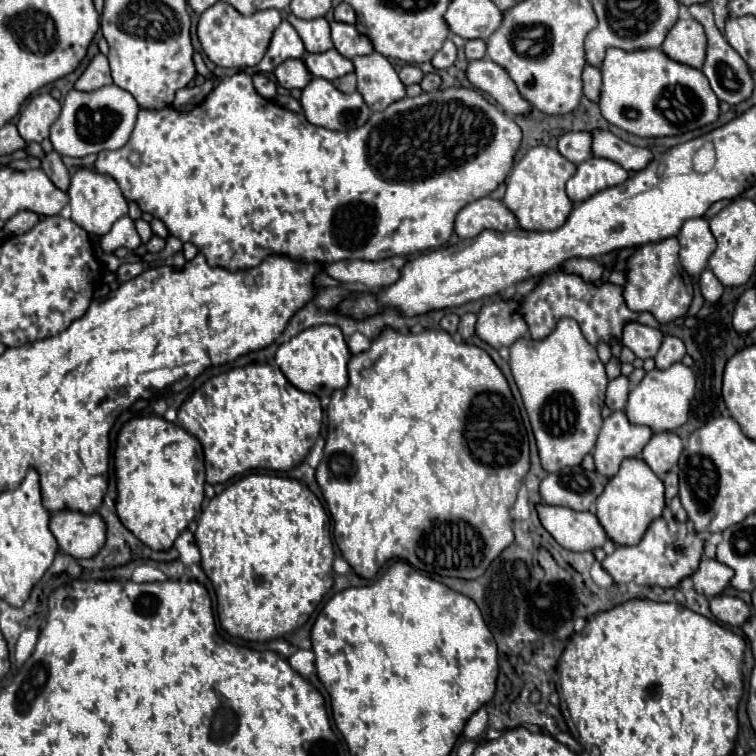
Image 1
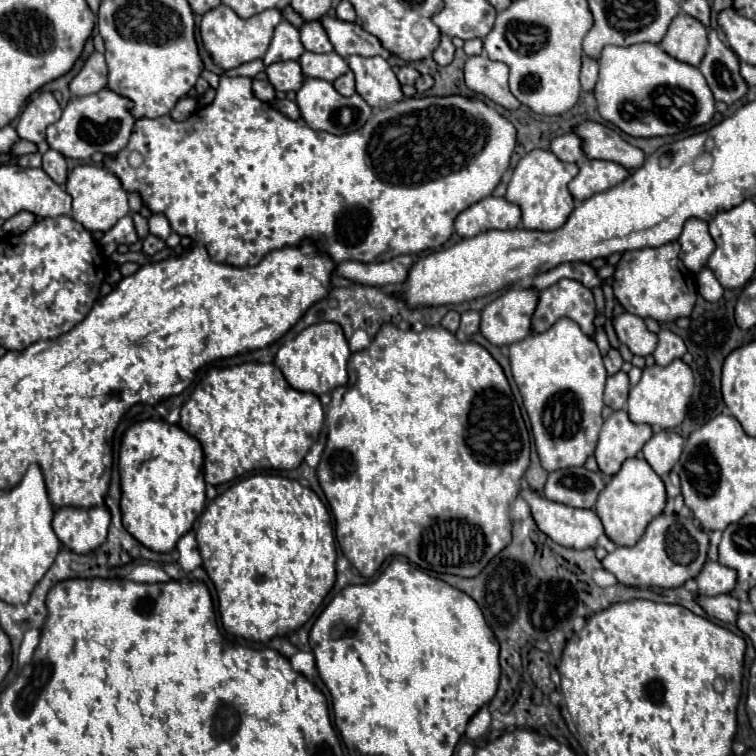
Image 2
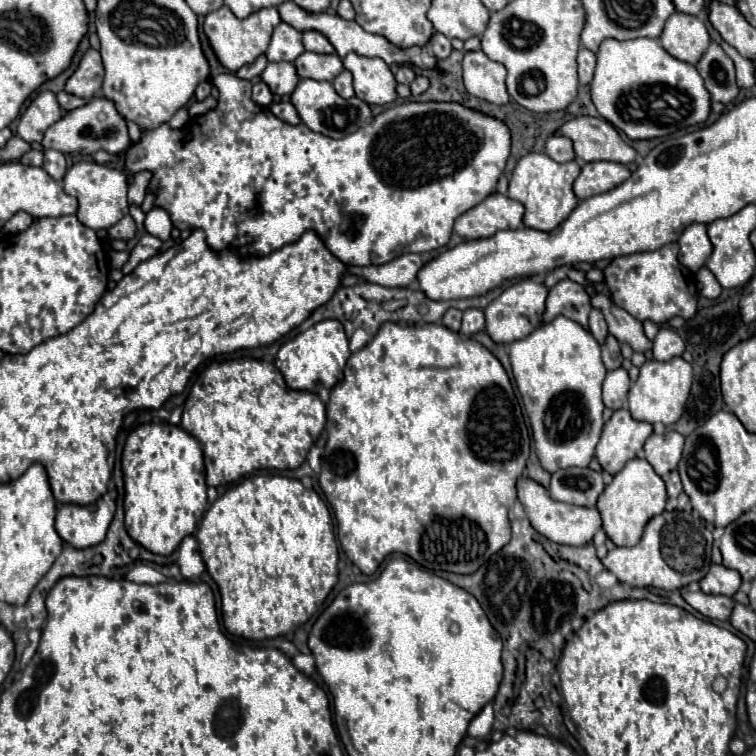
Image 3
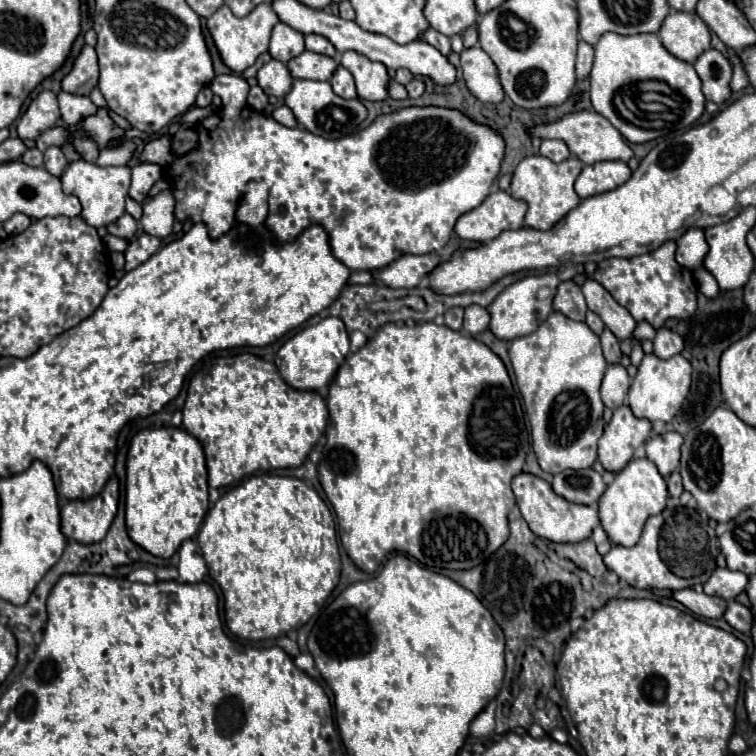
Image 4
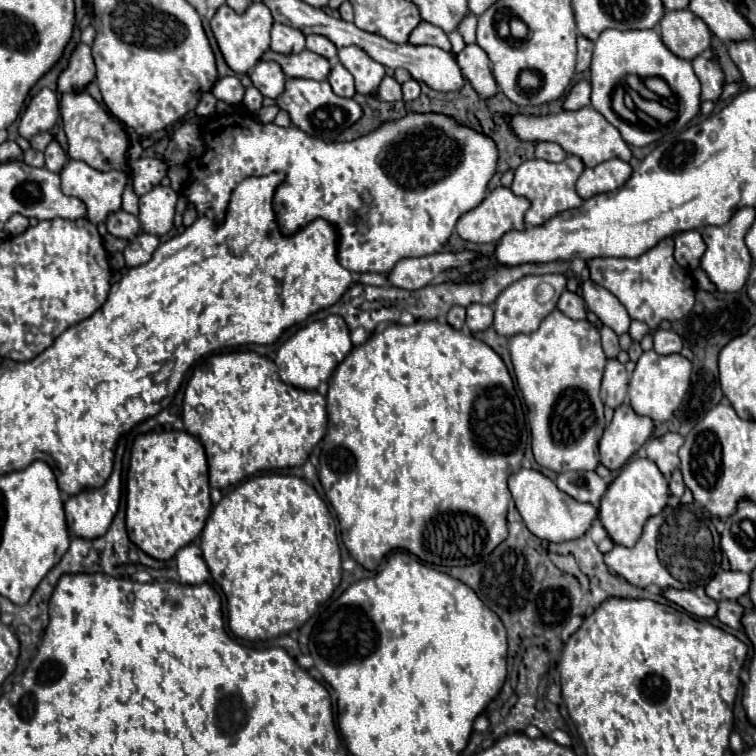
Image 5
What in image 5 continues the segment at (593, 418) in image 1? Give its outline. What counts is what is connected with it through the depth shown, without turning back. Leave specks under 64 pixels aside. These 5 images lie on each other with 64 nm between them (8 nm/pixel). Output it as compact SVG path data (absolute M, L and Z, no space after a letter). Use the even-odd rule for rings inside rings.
M554 310L536 332L512 336L510 354L528 408L536 462L554 472L596 470L600 464L598 442L604 432L600 380L606 364L598 328L588 320L572 320Z

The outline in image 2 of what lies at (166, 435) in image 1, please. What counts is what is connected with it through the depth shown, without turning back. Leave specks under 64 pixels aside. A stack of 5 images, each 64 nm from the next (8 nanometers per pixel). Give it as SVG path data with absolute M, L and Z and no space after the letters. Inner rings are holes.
M146 420L128 428L120 446L120 482L122 482L122 522L126 530L146 548L156 552L174 550L176 542L190 532L194 520L206 508L206 482L204 482L204 454L200 442L188 436L178 424L168 424L164 420Z

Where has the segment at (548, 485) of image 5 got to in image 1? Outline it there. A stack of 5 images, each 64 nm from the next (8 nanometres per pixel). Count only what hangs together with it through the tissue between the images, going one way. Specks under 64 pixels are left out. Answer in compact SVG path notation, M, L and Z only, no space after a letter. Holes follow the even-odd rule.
M544 502L536 504L536 512L542 526L566 550L594 550L606 540L606 532L592 512L576 512L566 506L550 506Z

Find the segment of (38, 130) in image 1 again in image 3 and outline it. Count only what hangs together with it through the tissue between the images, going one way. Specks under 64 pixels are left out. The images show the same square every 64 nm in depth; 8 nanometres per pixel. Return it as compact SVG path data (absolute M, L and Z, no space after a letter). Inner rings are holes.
M50 90L40 92L18 122L18 136L26 142L40 142L46 128L62 118L62 108L56 102L56 94Z

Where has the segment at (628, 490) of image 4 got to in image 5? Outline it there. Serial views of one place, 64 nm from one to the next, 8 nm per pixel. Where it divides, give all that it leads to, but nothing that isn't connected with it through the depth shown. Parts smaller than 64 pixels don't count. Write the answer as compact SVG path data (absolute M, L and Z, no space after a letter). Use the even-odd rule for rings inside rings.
M648 458L630 460L614 478L614 482L608 486L600 504L600 520L608 536L614 540L614 544L634 546L642 534L646 520L662 512L662 508L668 502L668 496L670 496L668 482L656 468L656 464L652 464L652 460Z

